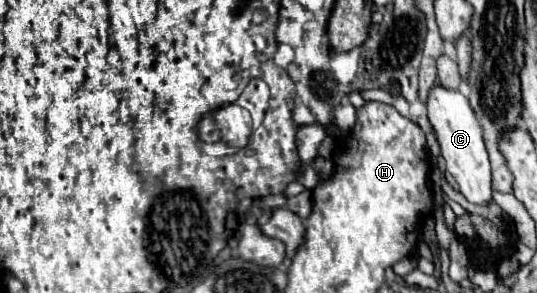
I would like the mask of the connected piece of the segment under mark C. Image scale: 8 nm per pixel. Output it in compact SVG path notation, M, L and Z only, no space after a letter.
M434 85L428 93L428 121L434 129L434 135L440 143L442 157L446 161L446 171L458 181L460 193L470 203L492 203L492 187L490 187L490 161L482 139L482 129L478 125L478 119L468 103L468 99L456 91L446 89L442 85Z

